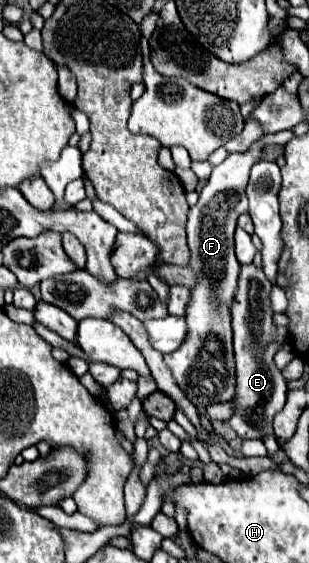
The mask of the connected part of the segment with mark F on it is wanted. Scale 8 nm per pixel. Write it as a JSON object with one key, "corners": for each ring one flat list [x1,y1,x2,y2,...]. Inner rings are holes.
{"corners":[[253,142,247,152,229,154,227,160,213,168,211,178,199,192,199,202,189,210,187,240,191,250,189,266,197,274,197,286,191,288,191,300,187,306,189,336,185,344,165,354,165,362,171,368,183,394,197,406,207,408,209,404,229,402,235,396,235,358,233,358,233,332,229,306,237,292,239,268,233,246,233,232,239,214,247,212,247,180,249,170,263,158,263,144]]}

